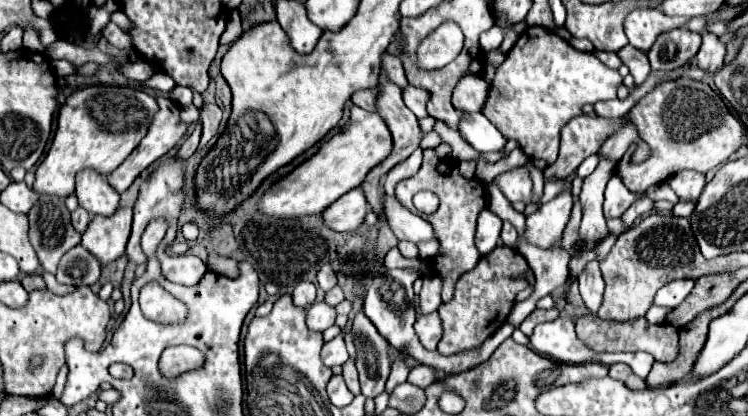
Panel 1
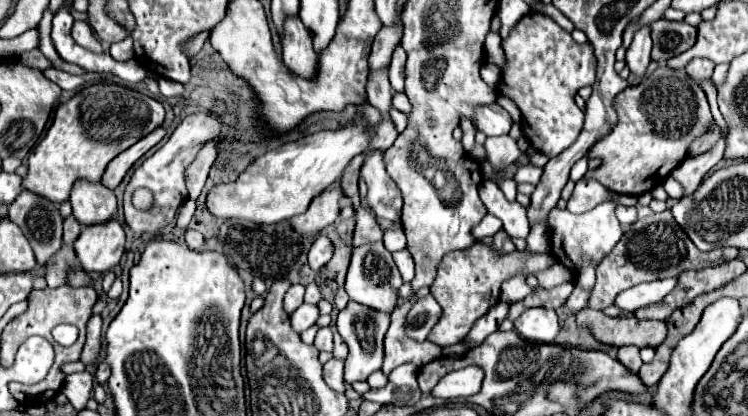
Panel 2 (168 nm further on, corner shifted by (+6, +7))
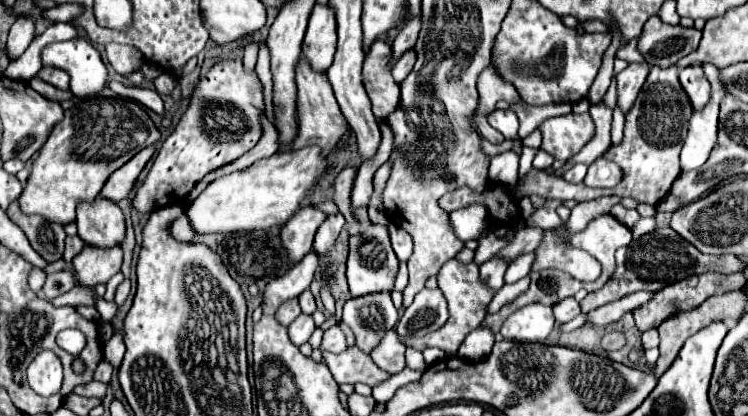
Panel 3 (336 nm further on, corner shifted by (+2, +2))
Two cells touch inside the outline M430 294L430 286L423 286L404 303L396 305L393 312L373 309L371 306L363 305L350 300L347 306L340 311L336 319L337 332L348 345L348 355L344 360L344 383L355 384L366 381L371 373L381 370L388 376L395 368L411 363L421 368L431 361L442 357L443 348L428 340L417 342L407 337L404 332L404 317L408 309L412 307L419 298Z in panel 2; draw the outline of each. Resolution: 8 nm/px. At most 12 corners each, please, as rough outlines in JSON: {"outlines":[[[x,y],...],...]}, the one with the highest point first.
{"outlines":[[[423,286],[390,312],[383,342],[381,371],[411,363],[421,368],[442,357],[443,348],[428,340],[417,342],[404,332],[404,317]],[[350,300],[337,332],[348,345],[344,383],[383,366],[390,312]]]}

